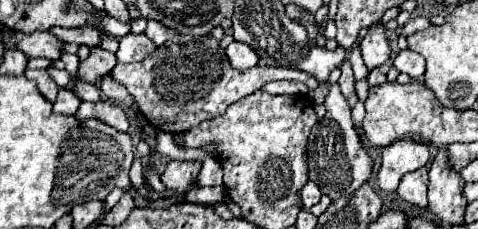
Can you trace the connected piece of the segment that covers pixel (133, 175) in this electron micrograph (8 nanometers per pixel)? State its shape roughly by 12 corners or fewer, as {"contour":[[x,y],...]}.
{"contour":[[139,158],[133,160],[131,183],[140,195],[149,200],[143,165]]}

